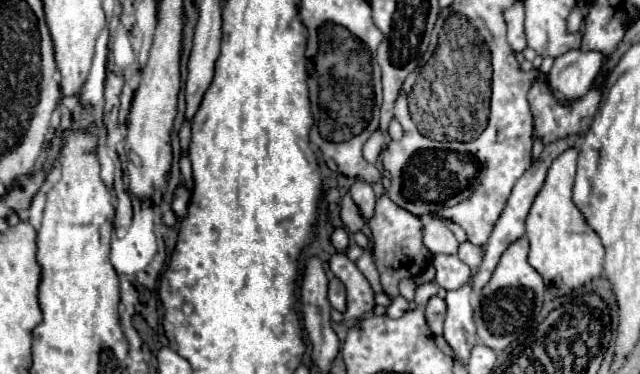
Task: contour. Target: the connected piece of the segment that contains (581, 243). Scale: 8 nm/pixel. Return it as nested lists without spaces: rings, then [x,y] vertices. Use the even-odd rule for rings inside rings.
[[[570,148],[552,162],[546,182],[526,218],[526,238],[530,242],[528,264],[540,272],[546,288],[554,292],[556,298],[570,296],[602,274],[604,246],[600,244],[596,232],[592,232],[592,228],[586,224],[582,212],[572,204],[576,160],[578,150]]]

